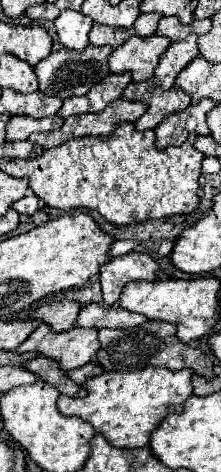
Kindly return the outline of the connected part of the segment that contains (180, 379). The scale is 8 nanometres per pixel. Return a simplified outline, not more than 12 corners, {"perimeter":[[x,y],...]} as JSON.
{"perimeter":[[189,368],[103,372],[57,410],[117,448],[149,446]]}

